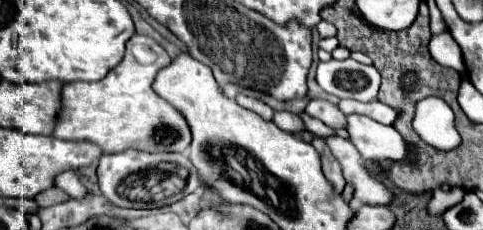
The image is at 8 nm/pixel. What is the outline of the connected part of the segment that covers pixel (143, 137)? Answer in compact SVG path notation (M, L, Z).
M133 35L127 41L123 61L97 83L67 83L61 87L61 109L55 119L53 137L65 141L89 141L103 153L121 153L127 149L147 153L183 153L191 143L187 121L167 101L155 97L151 81L171 57L165 49L145 35Z

